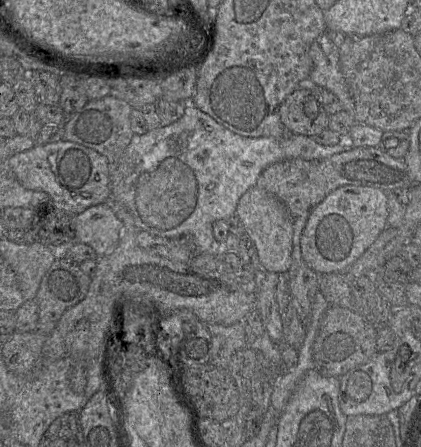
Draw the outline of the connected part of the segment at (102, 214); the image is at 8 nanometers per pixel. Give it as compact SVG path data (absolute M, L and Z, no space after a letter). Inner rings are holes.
M108 202L87 208L74 216L75 238L73 242L91 246L96 254L107 254L119 241L123 223Z

